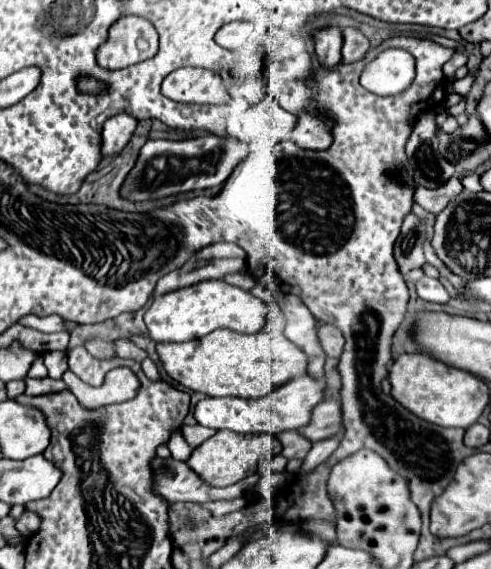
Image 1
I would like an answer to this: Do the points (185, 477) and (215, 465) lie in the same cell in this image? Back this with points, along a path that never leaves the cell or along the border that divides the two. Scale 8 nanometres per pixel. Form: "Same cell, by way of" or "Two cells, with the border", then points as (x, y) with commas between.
Two cells, with the border (186, 462), (187, 466), (205, 484), (219, 488), (236, 484), (247, 476), (258, 473)

